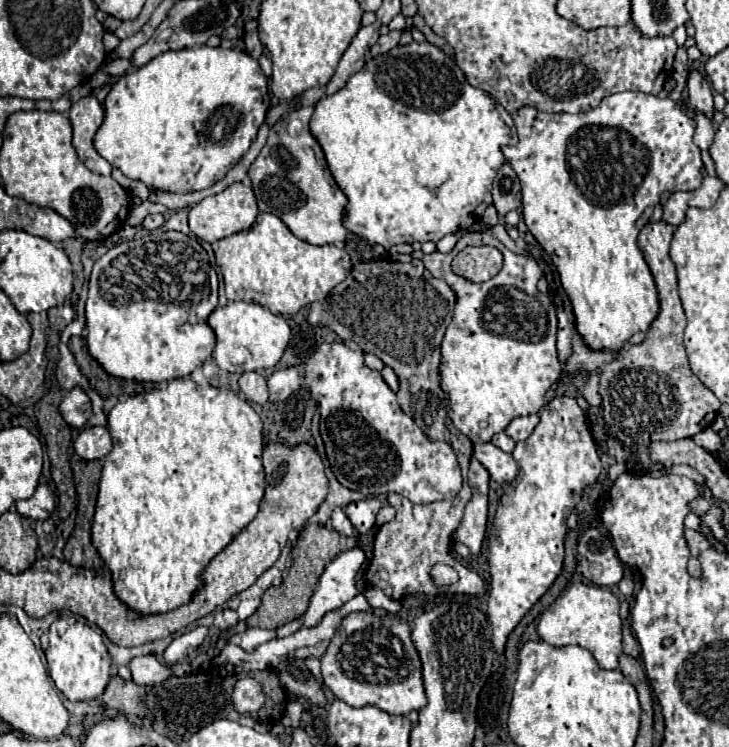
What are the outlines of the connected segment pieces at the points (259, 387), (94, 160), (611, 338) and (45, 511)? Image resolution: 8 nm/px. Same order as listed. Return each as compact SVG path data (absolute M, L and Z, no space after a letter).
M245 372L245 374L241 374L239 388L241 388L241 392L245 394L245 398L249 402L255 402L255 404L267 404L269 402L267 382L257 372Z
M85 96L71 106L69 114L73 124L73 146L77 150L77 156L89 170L109 176L113 170L111 164L105 158L101 158L93 146L93 136L105 118L103 106L95 96Z
M621 92L621 94L611 94L607 98L601 100L601 104L589 112L579 112L579 114L545 114L545 112L537 112L531 106L523 106L513 114L513 122L517 126L517 134L519 134L519 144L517 146L505 146L503 148L503 156L507 160L507 164L515 170L517 178L521 184L521 203L522 218L525 218L525 224L529 228L529 232L535 236L535 240L543 246L543 250L547 254L551 254L553 264L557 266L561 284L573 304L573 314L577 320L577 330L583 336L583 340L595 348L595 350L621 350L623 342L629 340L631 334L639 332L639 330L647 330L649 324L653 322L653 318L659 312L659 300L657 300L657 288L653 282L653 276L649 272L647 262L643 260L643 254L637 246L637 236L639 230L649 222L653 208L659 204L659 196L669 190L669 192L691 192L697 190L703 182L703 160L701 160L701 150L699 146L695 146L693 142L693 134L695 134L695 120L689 118L681 106L677 106L673 100L661 100L653 94L643 94L643 92Z
M39 484L31 498L17 502L17 512L33 520L47 520L53 510L55 510L55 496L47 484Z

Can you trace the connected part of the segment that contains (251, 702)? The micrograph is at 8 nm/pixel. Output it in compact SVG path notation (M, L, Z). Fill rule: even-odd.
M243 678L235 684L232 700L239 714L255 714L265 704L265 692L255 678Z

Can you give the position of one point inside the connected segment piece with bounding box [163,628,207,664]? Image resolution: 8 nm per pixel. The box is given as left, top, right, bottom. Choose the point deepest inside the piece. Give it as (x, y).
(185, 644)

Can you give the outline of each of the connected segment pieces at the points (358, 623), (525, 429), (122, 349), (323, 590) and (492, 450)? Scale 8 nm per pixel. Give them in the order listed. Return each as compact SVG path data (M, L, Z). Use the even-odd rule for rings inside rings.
M351 612L345 616L321 658L321 676L323 684L353 708L375 706L389 714L409 714L427 704L419 654L411 642L411 628L397 616L391 628L385 618L369 612Z
M539 414L519 416L519 418L515 418L515 420L507 426L505 432L507 432L513 440L525 440L525 438L535 430L537 424L539 424Z
M161 228L149 232L147 236L137 236L131 242L119 244L115 248L111 248L105 256L101 256L91 272L91 280L89 280L89 298L87 298L87 348L89 354L105 368L105 372L109 372L111 376L123 378L123 380L137 380L137 382L163 382L163 380L171 380L171 378L183 378L189 376L197 366L203 364L205 358L211 356L213 348L215 348L215 332L211 330L211 326L207 324L209 314L217 308L217 274L209 264L207 252L203 250L203 246L195 240L189 238L181 232L165 232Z
M353 548L341 552L333 562L327 564L325 572L319 578L311 604L303 614L303 628L317 626L323 620L323 614L337 610L355 594L361 594L355 586L355 578L363 562L365 562L365 552L361 548Z
M491 442L475 444L473 446L473 456L487 468L491 480L495 480L495 482L511 482L519 472L517 462L513 460L513 456L499 450Z

